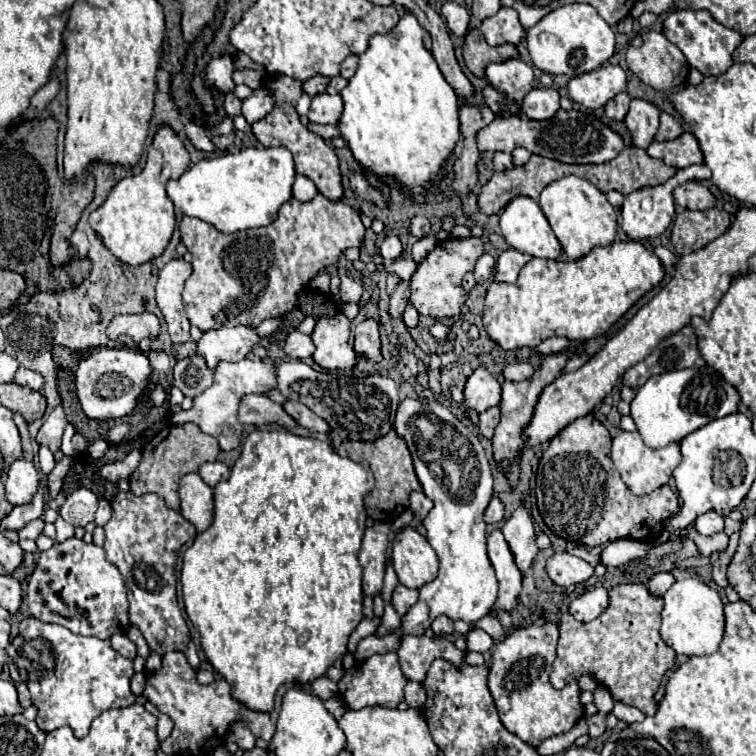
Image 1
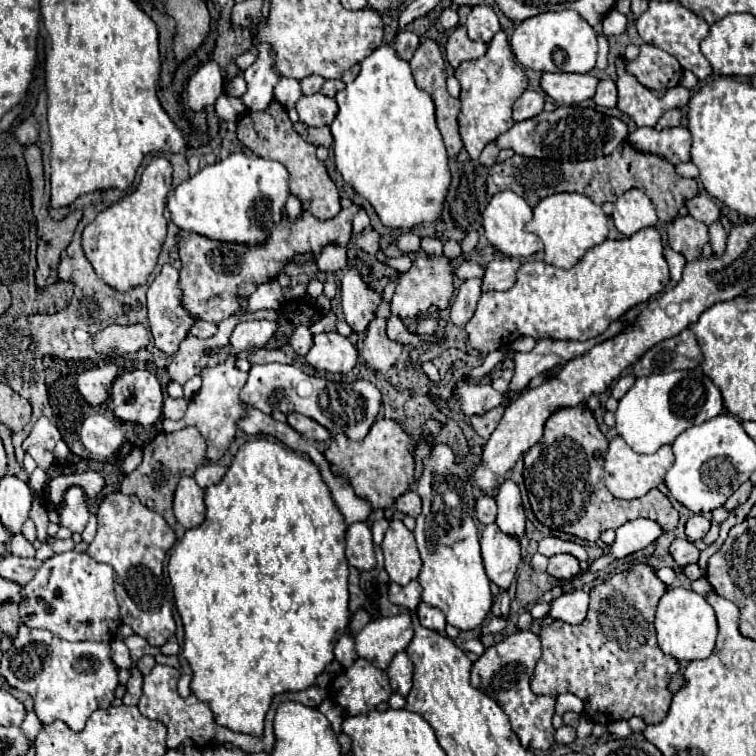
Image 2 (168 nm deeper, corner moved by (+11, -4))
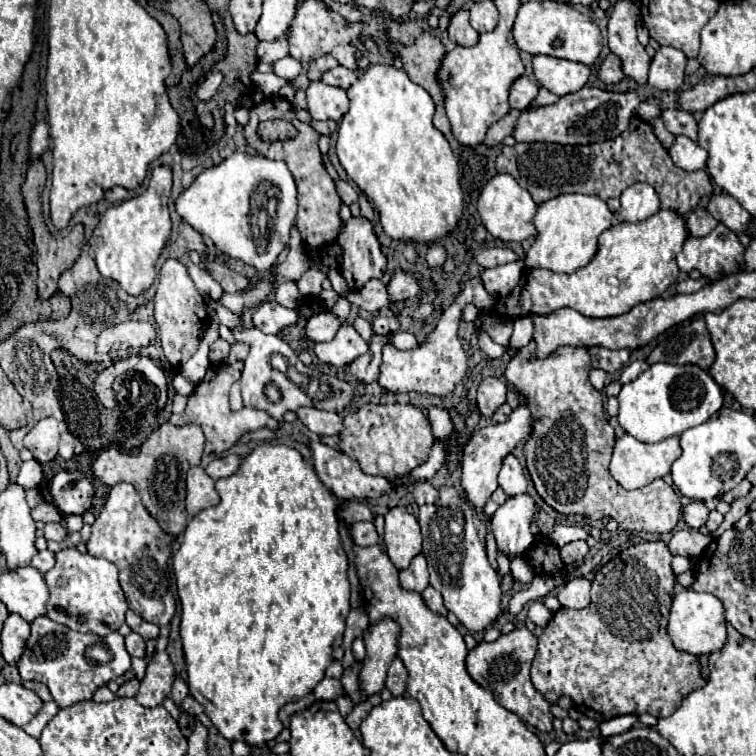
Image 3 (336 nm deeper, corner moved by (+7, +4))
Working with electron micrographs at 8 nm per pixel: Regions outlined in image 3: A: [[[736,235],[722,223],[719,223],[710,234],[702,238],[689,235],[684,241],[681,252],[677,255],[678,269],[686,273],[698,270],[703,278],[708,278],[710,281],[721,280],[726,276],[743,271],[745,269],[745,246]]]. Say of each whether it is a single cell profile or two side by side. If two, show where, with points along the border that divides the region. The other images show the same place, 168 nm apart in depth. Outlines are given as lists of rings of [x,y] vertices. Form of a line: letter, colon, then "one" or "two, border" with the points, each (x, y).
A: one

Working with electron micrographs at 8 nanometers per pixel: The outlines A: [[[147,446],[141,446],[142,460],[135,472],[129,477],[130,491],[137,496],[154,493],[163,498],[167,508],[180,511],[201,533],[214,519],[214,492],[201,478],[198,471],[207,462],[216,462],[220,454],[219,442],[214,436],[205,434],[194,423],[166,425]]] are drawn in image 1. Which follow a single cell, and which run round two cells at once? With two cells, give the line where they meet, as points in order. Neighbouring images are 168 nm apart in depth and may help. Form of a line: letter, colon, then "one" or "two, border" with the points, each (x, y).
A: two, border (197, 472), (187, 473), (179, 480), (177, 493), (180, 510)

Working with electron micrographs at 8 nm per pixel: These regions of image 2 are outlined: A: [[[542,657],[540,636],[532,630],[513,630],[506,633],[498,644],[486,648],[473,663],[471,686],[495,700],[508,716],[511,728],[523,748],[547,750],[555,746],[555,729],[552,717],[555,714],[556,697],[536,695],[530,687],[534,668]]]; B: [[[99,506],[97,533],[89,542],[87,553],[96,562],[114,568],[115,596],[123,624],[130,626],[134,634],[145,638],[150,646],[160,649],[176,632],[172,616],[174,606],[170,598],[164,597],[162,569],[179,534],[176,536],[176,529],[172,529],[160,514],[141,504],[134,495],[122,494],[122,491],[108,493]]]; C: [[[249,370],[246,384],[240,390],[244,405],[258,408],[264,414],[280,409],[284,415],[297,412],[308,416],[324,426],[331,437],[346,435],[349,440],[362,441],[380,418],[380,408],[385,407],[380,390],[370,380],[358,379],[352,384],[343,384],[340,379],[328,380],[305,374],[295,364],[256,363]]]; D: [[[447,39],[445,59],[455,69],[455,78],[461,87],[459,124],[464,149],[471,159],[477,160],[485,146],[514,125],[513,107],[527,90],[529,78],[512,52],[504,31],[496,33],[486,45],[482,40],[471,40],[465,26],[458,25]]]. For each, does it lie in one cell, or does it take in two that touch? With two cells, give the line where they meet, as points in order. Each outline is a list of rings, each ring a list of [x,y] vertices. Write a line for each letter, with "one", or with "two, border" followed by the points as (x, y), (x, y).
A: one
B: one
C: one
D: two, border (487, 45), (487, 50), (481, 56), (468, 59), (454, 68)

